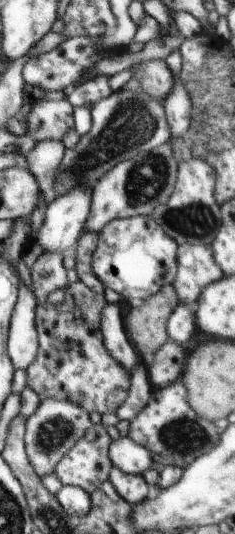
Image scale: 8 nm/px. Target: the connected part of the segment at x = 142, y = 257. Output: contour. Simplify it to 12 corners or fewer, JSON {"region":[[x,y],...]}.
{"region":[[152,216],[99,231],[93,270],[138,307],[175,280],[178,246]]}

